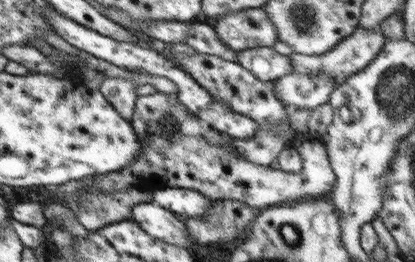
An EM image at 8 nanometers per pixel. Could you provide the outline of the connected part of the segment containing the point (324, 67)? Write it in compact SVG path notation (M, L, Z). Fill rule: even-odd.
M358 27L350 36L340 41L333 49L322 53L322 55L303 55L302 53L292 53L289 57L292 63L292 72L302 74L328 74L332 78L336 78L338 83L344 83L348 76L359 72L368 66L383 49L386 44L386 36L380 29L363 29Z

